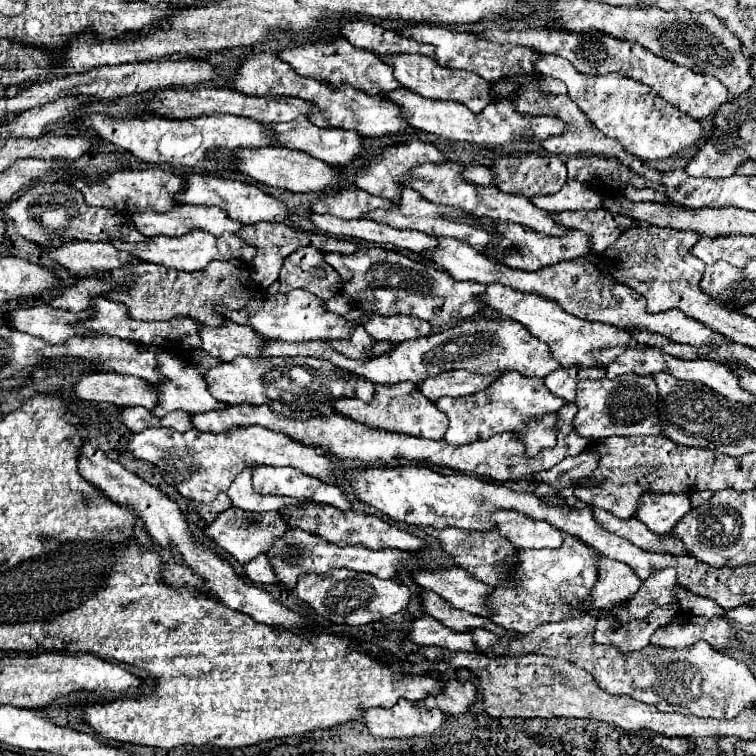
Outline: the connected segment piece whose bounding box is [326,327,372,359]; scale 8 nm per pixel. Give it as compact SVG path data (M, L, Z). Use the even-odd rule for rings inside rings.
M354 327L350 339L330 339L326 341L332 349L336 349L338 353L350 357L350 359L370 359L370 341L372 337L366 333L364 327Z

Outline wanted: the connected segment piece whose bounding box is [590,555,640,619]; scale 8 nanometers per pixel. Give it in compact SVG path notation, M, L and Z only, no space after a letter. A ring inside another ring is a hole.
M598 555L598 583L590 591L592 615L602 617L604 609L612 609L618 603L628 601L640 587L638 575L626 567L626 563L606 559Z

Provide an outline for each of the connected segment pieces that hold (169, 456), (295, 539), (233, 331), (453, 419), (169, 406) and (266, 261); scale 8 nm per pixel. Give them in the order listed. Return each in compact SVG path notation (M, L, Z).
M260 425L250 427L232 427L226 433L202 433L190 429L186 433L170 431L170 429L146 429L140 433L132 433L126 449L132 451L138 459L154 463L164 481L176 491L192 501L210 503L216 499L220 491L226 491L236 475L246 467L270 465L270 467L294 467L310 477L318 477L326 483L334 483L332 479L332 461L312 447L306 447L282 433L274 433Z
M294 529L294 531L290 531L290 535L286 535L286 539L278 539L278 543L274 543L274 547L266 553L266 557L270 559L270 565L272 565L274 573L278 575L278 581L284 583L288 589L296 587L300 575L308 575L308 573L324 575L324 573L328 573L332 569L340 569L340 567L346 567L346 569L352 569L358 573L370 573L380 579L394 579L398 575L400 567L404 565L404 561L418 565L418 559L414 559L406 551L398 551L398 549L372 551L368 547L358 547L358 545L338 547L338 545L328 543L326 539L306 533L302 529Z
M228 319L218 327L198 327L198 335L202 339L202 349L224 363L236 359L238 355L258 357L266 343L266 339L254 335L250 327L230 323Z
M508 371L484 391L458 399L442 397L438 399L436 407L440 407L448 417L448 431L444 439L452 445L466 445L478 439L490 439L492 435L506 431L526 431L526 419L538 419L544 413L556 413L564 403L564 399L552 395L546 389L544 379L522 377L516 371Z
M158 347L158 351L156 351L156 367L158 367L158 373L166 377L166 381L152 383L154 387L158 387L158 407L152 409L152 415L164 417L164 415L172 413L174 409L180 409L180 411L186 411L186 413L206 413L206 411L216 411L216 409L226 407L226 403L216 401L208 393L208 387L206 387L206 381L202 379L202 375L192 365L188 365L186 361L176 357L174 353Z
M254 223L254 225L244 225L242 231L238 231L236 237L242 239L244 243L256 247L256 257L252 261L252 275L250 277L254 279L256 285L260 285L264 289L268 289L268 285L272 285L278 279L282 261L290 255L290 251L296 251L296 249L306 247L306 245L312 245L312 247L316 247L322 253L336 251L336 253L350 255L350 253L356 251L356 245L352 241L348 241L348 239L338 239L338 237L330 237L330 235L322 235L322 233L304 233L300 229L286 227L286 223Z

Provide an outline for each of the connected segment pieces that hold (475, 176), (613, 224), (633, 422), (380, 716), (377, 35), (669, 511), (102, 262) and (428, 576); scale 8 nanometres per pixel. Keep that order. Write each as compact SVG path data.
M466 165L464 167L464 177L466 177L466 181L476 183L476 185L486 185L486 187L496 185L492 169L486 167L486 165Z
M606 209L596 211L562 211L562 213L550 213L554 215L554 221L566 229L582 229L590 235L592 253L606 251L622 233L622 229L636 227L634 219L612 215Z
M626 373L618 379L582 379L578 381L574 403L578 405L574 427L580 437L604 439L610 435L662 435L662 423L658 419L658 387L652 377Z
M400 699L392 709L370 709L362 713L368 731L374 737L420 737L432 735L444 725L446 715L438 709L418 707L412 701Z
M342 21L342 37L346 37L354 47L376 55L394 55L394 53L420 53L434 57L434 47L416 43L414 39L400 37L394 31L388 31L370 21Z
M646 493L640 497L634 517L642 521L652 533L668 533L690 511L688 495L674 493Z
M68 241L56 249L50 249L48 257L76 277L90 277L94 271L106 273L134 261L130 253L118 251L106 241L98 243Z
M460 567L434 569L434 571L422 569L422 571L414 571L412 579L420 587L432 589L436 595L440 595L450 605L454 605L462 611L482 615L482 617L490 615L490 611L486 607L486 597L492 593L492 587L476 581Z

